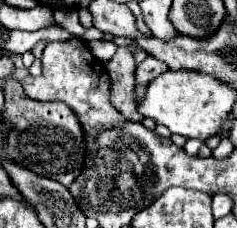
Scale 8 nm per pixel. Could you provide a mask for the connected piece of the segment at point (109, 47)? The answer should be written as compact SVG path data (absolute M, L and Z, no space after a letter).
M90 41L90 43L88 43L88 49L94 53L96 59L108 61L108 59L114 55L116 45L114 45L112 41Z

